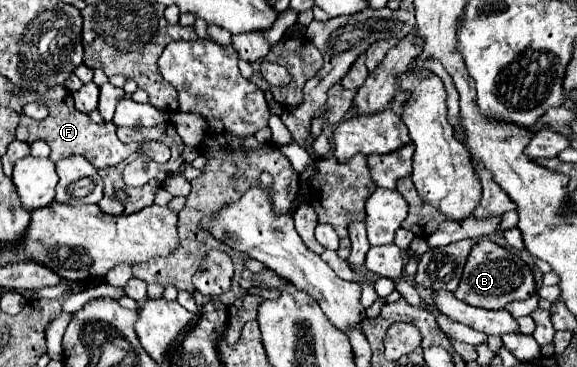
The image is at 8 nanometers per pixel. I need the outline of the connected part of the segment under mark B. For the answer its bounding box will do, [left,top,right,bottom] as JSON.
[453,239,535,309]

